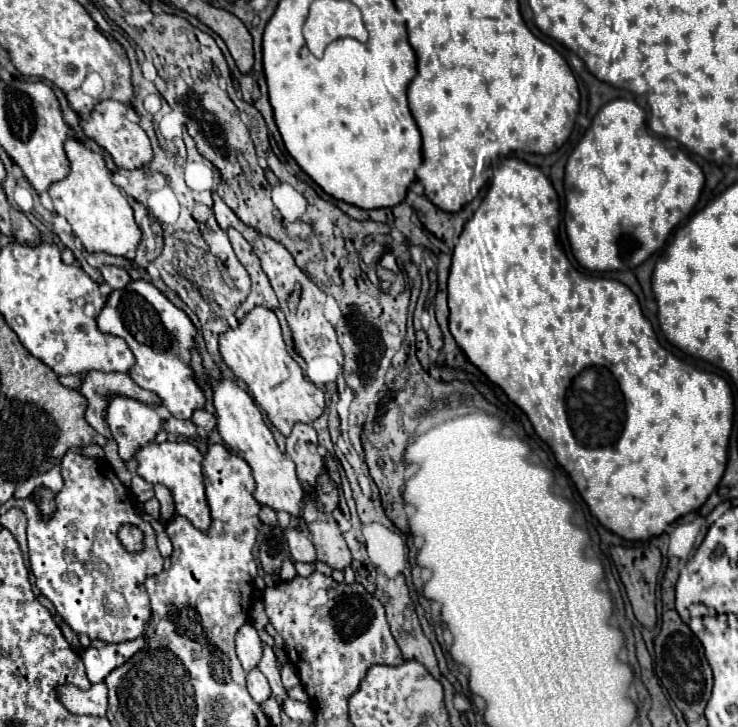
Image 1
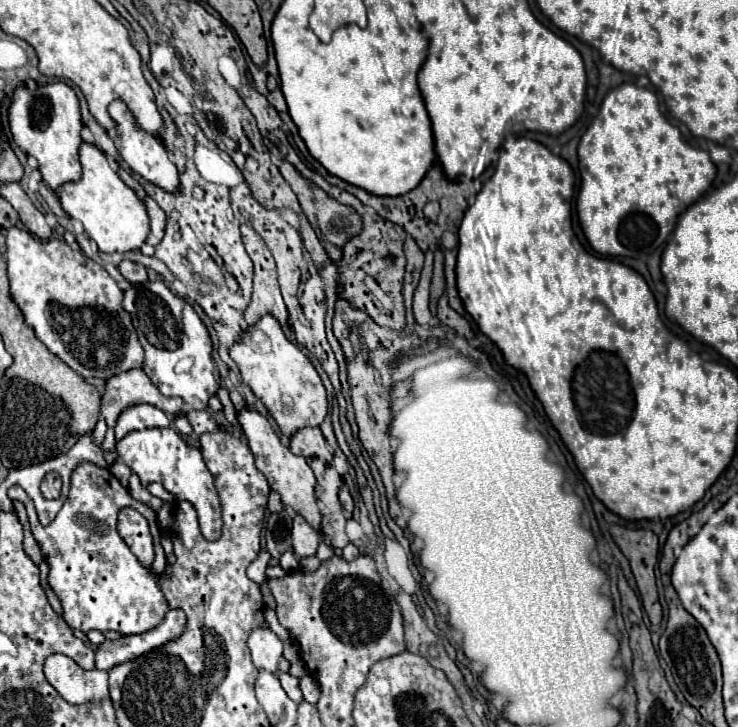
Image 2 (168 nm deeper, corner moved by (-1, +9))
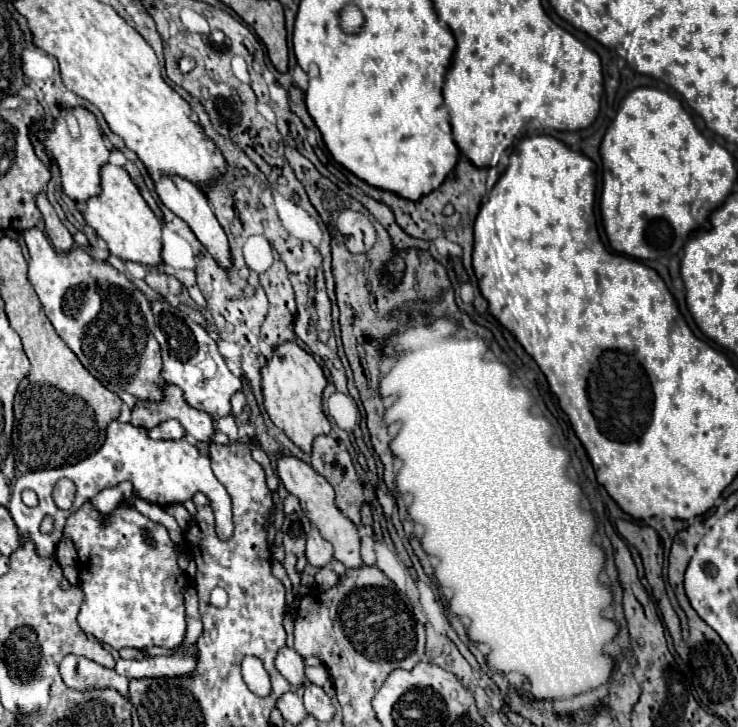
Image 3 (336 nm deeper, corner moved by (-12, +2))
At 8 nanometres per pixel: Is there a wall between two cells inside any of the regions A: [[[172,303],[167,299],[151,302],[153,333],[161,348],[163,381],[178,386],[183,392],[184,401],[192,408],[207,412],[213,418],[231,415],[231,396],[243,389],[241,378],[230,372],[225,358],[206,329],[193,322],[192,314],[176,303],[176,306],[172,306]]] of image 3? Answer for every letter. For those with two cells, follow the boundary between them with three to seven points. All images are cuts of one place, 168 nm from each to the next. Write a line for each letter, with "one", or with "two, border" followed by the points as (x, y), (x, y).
A: one

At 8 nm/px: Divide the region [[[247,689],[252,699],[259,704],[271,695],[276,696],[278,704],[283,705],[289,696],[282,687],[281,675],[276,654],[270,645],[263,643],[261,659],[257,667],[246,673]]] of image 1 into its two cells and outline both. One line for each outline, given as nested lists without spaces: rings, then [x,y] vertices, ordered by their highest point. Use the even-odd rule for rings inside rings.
[[[263,643],[261,649],[261,659],[258,661],[257,667],[262,671],[265,678],[268,679],[272,695],[276,696],[278,704],[283,705],[289,696],[284,687],[282,687],[281,675],[276,654],[270,645]]]
[[[258,667],[252,668],[246,673],[247,689],[252,699],[259,704],[265,702],[268,697],[272,695],[272,689],[268,679],[265,678],[264,674]]]

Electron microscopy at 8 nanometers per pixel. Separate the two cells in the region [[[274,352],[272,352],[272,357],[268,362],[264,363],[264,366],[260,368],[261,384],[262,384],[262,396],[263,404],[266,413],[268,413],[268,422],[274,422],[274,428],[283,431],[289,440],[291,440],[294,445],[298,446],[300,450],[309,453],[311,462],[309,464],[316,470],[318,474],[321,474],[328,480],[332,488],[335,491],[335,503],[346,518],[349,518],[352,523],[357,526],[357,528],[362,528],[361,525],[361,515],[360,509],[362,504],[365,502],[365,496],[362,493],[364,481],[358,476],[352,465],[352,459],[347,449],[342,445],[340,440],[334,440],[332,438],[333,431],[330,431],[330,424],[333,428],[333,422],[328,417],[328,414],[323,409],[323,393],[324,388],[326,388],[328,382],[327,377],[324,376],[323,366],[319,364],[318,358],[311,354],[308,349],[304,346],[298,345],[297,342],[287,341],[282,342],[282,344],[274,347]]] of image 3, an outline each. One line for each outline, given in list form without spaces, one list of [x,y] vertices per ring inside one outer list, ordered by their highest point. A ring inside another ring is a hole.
[[[287,341],[274,347],[272,357],[260,368],[263,404],[268,422],[283,431],[300,450],[311,453],[314,439],[329,435],[333,422],[323,409],[323,393],[328,382],[318,358],[297,342]]]
[[[320,435],[314,439],[312,444],[311,453],[309,456],[311,462],[309,464],[316,470],[318,474],[321,474],[328,480],[332,488],[335,491],[335,503],[346,518],[349,518],[357,528],[362,528],[360,509],[365,502],[365,496],[362,493],[364,481],[358,476],[352,465],[352,459],[347,449],[342,445],[340,440],[334,440],[334,435]]]

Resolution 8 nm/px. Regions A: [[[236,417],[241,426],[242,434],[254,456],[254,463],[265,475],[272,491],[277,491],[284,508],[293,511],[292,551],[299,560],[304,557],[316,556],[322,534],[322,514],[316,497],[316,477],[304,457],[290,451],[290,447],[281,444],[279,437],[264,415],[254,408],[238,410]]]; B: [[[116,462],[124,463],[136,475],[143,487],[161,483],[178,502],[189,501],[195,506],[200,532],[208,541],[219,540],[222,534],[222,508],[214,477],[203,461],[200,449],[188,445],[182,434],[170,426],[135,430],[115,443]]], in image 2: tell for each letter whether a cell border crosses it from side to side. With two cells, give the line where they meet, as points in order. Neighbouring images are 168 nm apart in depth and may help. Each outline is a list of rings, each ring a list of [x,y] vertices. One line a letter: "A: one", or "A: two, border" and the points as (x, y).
A: two, border (293, 513), (299, 514), (320, 535)
B: one

